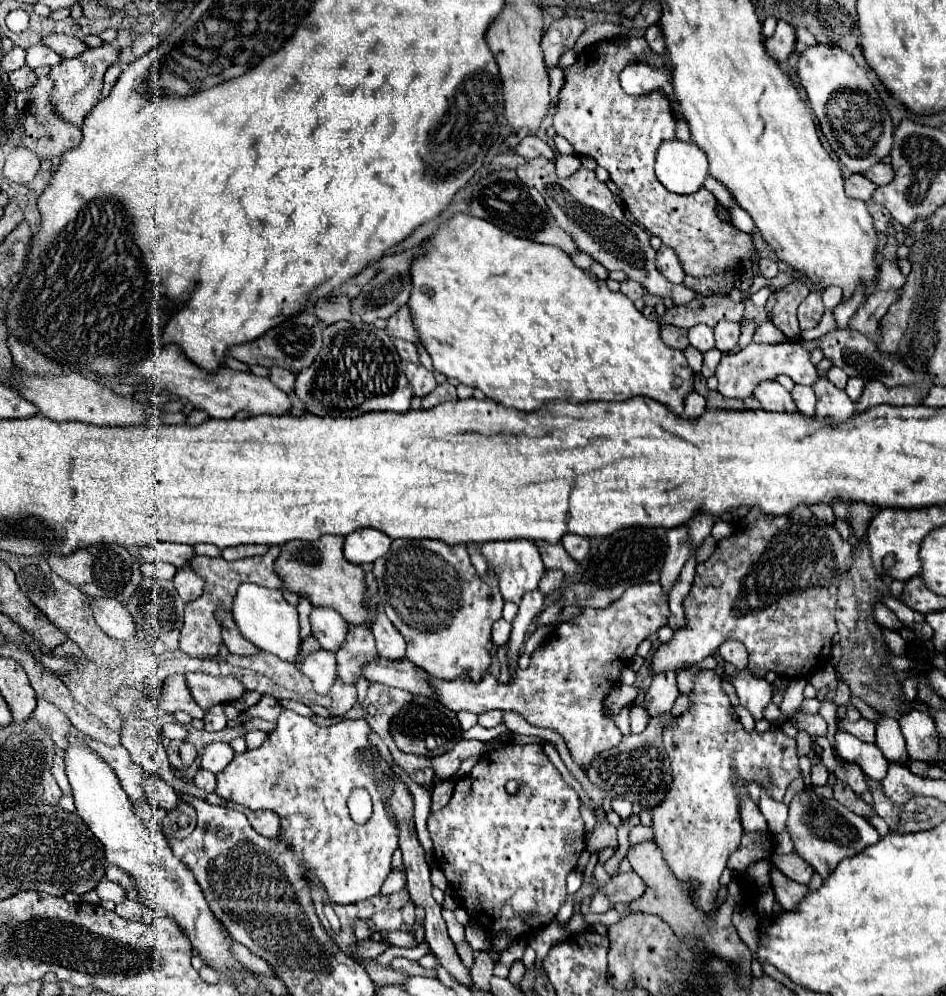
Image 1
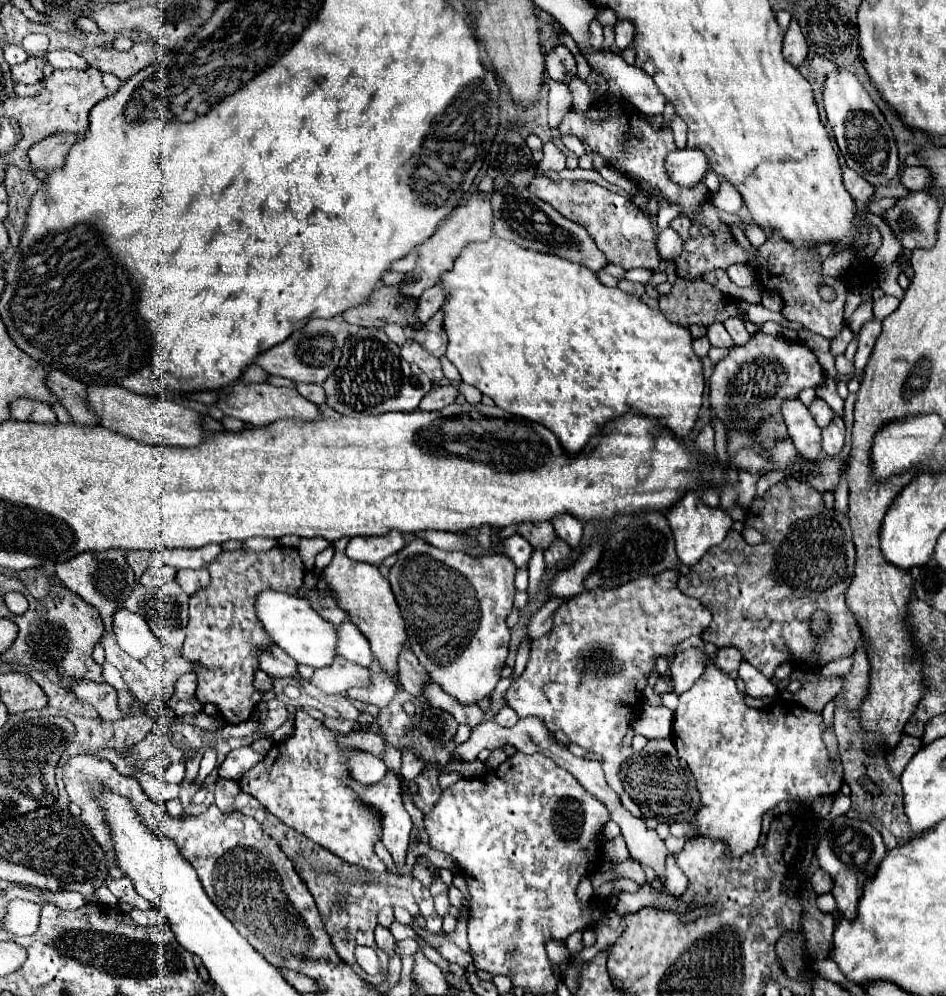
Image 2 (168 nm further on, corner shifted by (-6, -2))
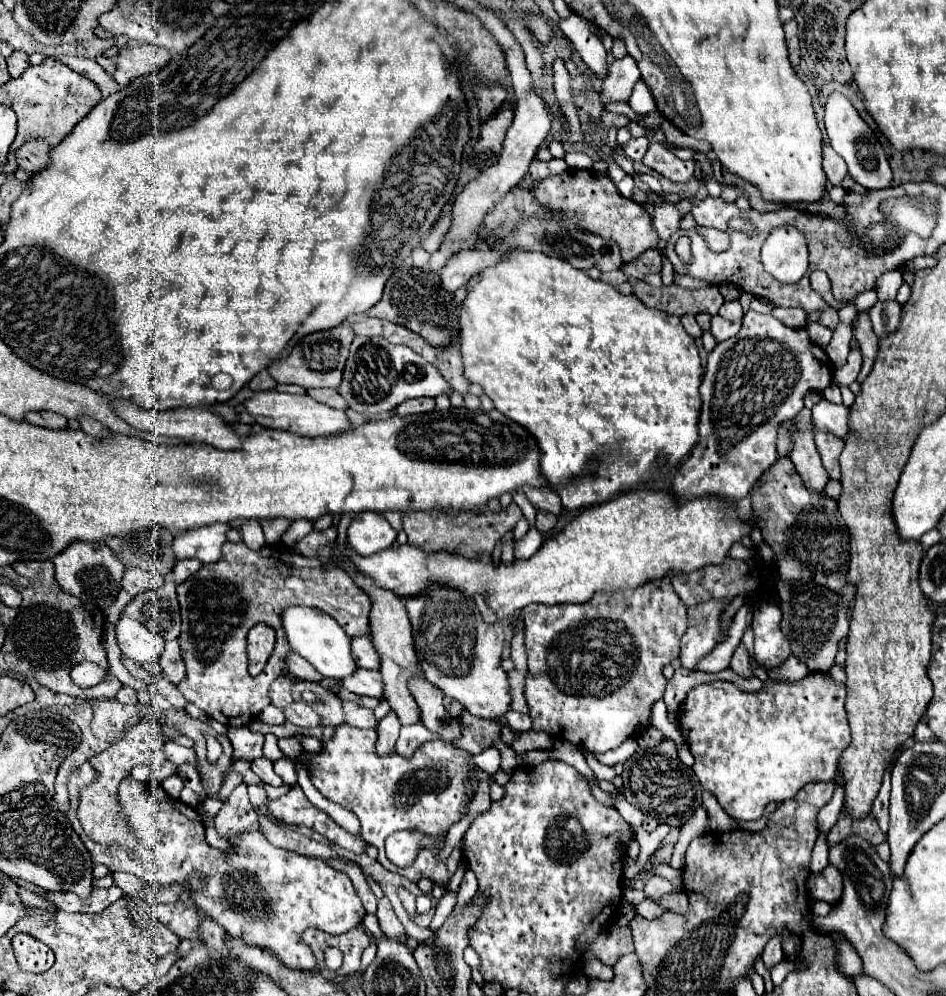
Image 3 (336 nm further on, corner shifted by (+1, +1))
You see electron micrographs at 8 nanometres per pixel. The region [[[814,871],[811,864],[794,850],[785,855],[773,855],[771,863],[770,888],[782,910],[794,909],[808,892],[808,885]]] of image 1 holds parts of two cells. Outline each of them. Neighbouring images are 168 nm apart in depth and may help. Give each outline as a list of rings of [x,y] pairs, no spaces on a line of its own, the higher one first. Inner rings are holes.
[[[794,850],[785,855],[773,855],[772,861],[774,866],[779,869],[783,875],[798,884],[809,885],[814,873],[811,864],[796,854]]]
[[[771,863],[770,888],[774,892],[776,902],[782,910],[794,909],[802,900],[804,893],[808,892],[808,885],[798,884],[794,880],[785,877],[783,873]]]

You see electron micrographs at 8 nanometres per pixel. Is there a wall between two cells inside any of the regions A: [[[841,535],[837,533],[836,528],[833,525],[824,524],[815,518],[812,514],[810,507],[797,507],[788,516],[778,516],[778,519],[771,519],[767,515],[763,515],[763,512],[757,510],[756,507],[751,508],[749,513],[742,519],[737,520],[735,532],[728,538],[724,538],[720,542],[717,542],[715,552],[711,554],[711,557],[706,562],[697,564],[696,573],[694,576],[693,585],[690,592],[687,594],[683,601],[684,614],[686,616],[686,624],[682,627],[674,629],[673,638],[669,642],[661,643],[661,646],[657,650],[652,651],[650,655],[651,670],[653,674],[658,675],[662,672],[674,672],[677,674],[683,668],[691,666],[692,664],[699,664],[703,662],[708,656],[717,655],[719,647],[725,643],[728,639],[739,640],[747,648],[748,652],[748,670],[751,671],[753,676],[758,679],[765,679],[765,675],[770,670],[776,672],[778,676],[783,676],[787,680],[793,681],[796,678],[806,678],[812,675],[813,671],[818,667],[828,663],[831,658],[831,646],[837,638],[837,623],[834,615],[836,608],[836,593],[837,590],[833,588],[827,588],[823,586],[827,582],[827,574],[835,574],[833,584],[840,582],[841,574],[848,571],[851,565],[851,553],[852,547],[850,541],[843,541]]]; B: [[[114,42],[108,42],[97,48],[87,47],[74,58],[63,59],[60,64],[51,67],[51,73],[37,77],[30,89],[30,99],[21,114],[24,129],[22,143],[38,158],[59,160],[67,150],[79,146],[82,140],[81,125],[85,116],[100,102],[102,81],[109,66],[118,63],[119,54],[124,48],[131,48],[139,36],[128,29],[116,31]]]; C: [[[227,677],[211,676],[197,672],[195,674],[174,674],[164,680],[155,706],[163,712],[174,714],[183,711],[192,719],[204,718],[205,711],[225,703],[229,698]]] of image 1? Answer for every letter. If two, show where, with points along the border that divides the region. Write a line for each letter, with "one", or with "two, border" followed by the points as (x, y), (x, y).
A: one
B: two, border (50, 74), (52, 80), (50, 101), (54, 109), (64, 119), (80, 127)
C: two, border (184, 675), (186, 688), (191, 698), (204, 711)

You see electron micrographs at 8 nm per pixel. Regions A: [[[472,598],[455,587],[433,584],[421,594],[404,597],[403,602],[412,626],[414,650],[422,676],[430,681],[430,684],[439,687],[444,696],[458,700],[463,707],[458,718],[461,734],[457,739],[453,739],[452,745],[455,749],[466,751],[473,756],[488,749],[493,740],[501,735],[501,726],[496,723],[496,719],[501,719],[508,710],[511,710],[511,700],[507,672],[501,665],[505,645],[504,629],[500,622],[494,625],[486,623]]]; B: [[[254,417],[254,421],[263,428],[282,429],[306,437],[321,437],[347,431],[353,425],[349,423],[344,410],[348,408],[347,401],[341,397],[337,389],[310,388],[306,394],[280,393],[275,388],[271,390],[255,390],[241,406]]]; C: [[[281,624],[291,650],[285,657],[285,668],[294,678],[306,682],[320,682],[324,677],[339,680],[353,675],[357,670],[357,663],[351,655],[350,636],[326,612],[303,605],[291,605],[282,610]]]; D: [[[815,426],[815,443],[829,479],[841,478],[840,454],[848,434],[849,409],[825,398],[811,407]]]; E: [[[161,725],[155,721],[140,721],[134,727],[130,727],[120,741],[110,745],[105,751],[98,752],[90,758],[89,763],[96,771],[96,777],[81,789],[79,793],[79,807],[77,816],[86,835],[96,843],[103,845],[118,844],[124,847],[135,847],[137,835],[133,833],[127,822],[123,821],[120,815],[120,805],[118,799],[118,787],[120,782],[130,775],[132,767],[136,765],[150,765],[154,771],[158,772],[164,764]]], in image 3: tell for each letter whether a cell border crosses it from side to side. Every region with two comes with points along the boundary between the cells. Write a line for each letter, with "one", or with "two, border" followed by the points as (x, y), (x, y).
A: two, border (463, 710), (465, 709), (478, 717), (495, 720)
B: two, border (306, 394), (319, 402), (343, 410)
C: two, border (291, 652), (293, 651), (303, 656), (323, 677)
D: two, border (815, 432), (833, 432), (844, 440)
E: one

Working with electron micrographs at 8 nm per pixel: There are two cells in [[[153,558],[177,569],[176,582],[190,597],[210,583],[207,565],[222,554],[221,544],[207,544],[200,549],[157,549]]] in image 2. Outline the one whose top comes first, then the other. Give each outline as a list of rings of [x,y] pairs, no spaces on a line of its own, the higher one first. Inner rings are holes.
[[[207,544],[200,549],[157,549],[153,558],[167,564],[174,569],[206,568],[222,554],[221,544]]]
[[[206,568],[180,569],[176,573],[176,582],[180,584],[185,594],[191,597],[192,594],[208,586],[210,583],[209,571]]]

